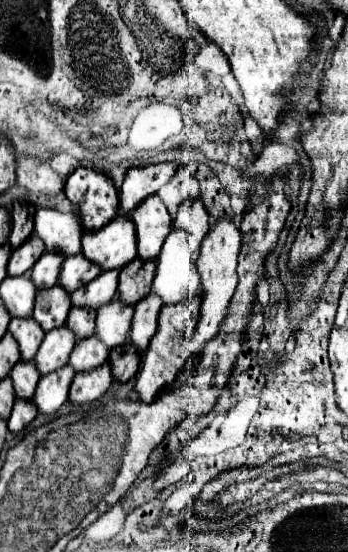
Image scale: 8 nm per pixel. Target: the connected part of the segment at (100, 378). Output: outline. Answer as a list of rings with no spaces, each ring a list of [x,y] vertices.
[[[106,361],[106,365],[78,373],[78,375],[74,375],[74,381],[70,385],[70,401],[78,403],[78,405],[96,401],[106,393],[106,389],[110,387],[112,381],[114,381],[114,375],[112,375],[108,361]]]

